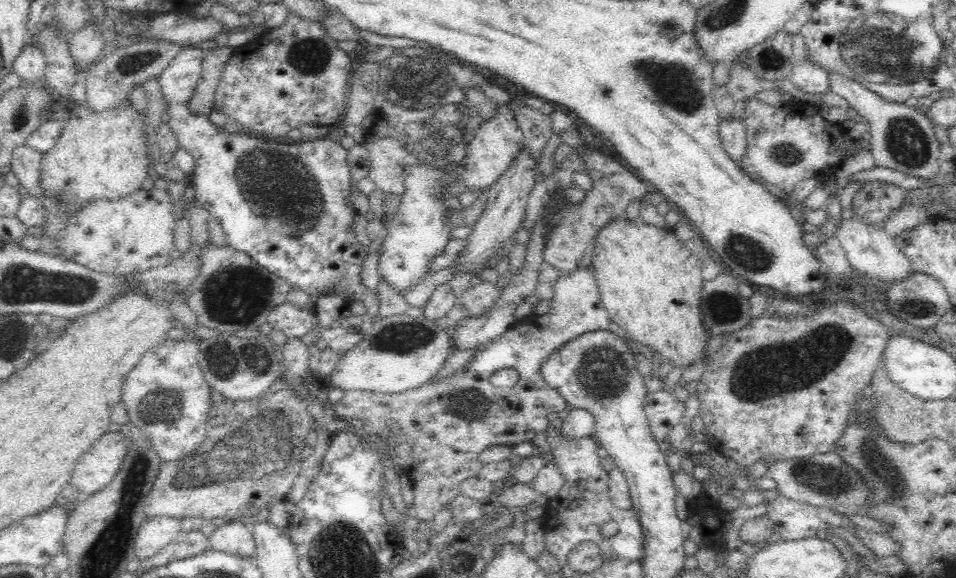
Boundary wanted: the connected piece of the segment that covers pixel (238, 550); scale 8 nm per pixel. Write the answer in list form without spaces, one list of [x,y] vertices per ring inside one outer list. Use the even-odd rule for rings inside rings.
[[[230,520],[214,527],[209,536],[210,548],[246,558],[255,556],[255,542],[250,528],[242,521]]]

